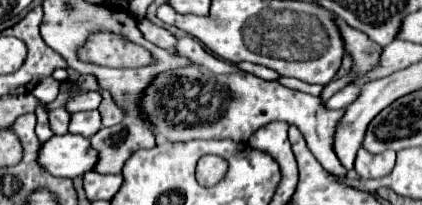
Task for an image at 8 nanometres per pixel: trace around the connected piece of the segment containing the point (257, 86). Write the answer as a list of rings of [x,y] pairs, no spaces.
[[[189,35],[178,39],[174,51],[176,55],[184,55],[190,65],[156,75],[144,89],[138,103],[144,119],[152,125],[154,135],[172,143],[192,139],[232,139],[242,143],[270,121],[286,121],[300,129],[312,155],[324,165],[326,171],[346,175],[346,169],[332,151],[334,127],[344,111],[328,111],[318,97],[244,73],[234,63],[208,53],[197,39]]]

